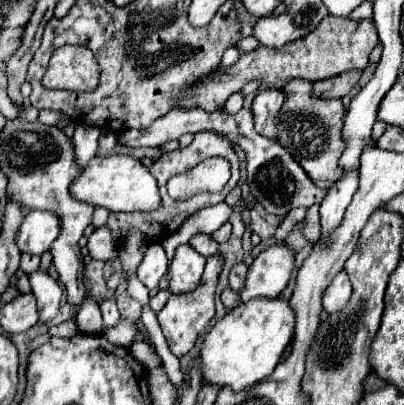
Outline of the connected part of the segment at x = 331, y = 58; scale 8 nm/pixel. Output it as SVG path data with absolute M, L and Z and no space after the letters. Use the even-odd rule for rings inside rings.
M325 16L311 34L307 34L301 40L295 40L293 44L285 44L283 48L259 46L257 50L243 54L239 62L229 68L229 74L225 72L221 76L217 74L207 76L207 80L203 80L203 84L195 84L195 88L183 100L179 100L177 106L223 108L225 100L233 92L239 92L253 78L259 78L263 82L261 90L265 90L265 88L277 88L279 80L287 80L287 78L305 78L305 80L317 82L347 70L363 70L369 64L369 54L377 44L379 44L379 36L371 18L357 22L351 18Z

